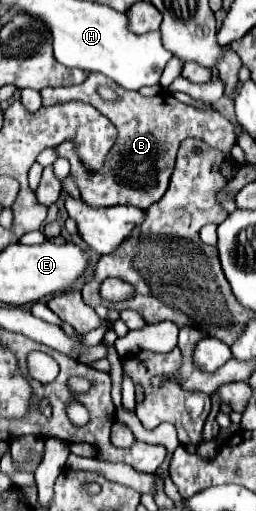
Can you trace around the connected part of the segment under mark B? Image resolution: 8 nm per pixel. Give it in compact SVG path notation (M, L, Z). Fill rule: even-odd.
M92 73L84 83L74 87L48 87L40 91L42 107L50 107L70 101L82 101L92 103L102 115L110 117L110 121L118 127L118 141L108 153L108 159L98 173L90 173L84 169L82 161L78 159L74 144L65 141L55 147L58 157L64 157L70 161L72 167L72 179L78 185L78 191L82 199L92 207L112 207L112 205L134 205L138 209L148 209L152 203L160 201L162 195L168 189L168 181L176 163L176 151L182 139L186 137L200 137L210 147L224 153L226 159L230 159L230 149L236 145L236 133L234 125L224 119L218 111L200 111L192 105L184 105L178 99L174 99L170 93L166 95L154 95L144 97L138 91L126 91L120 85L114 85L114 81L108 81L102 73ZM100 85L112 85L118 93L118 103L104 103L98 97Z

